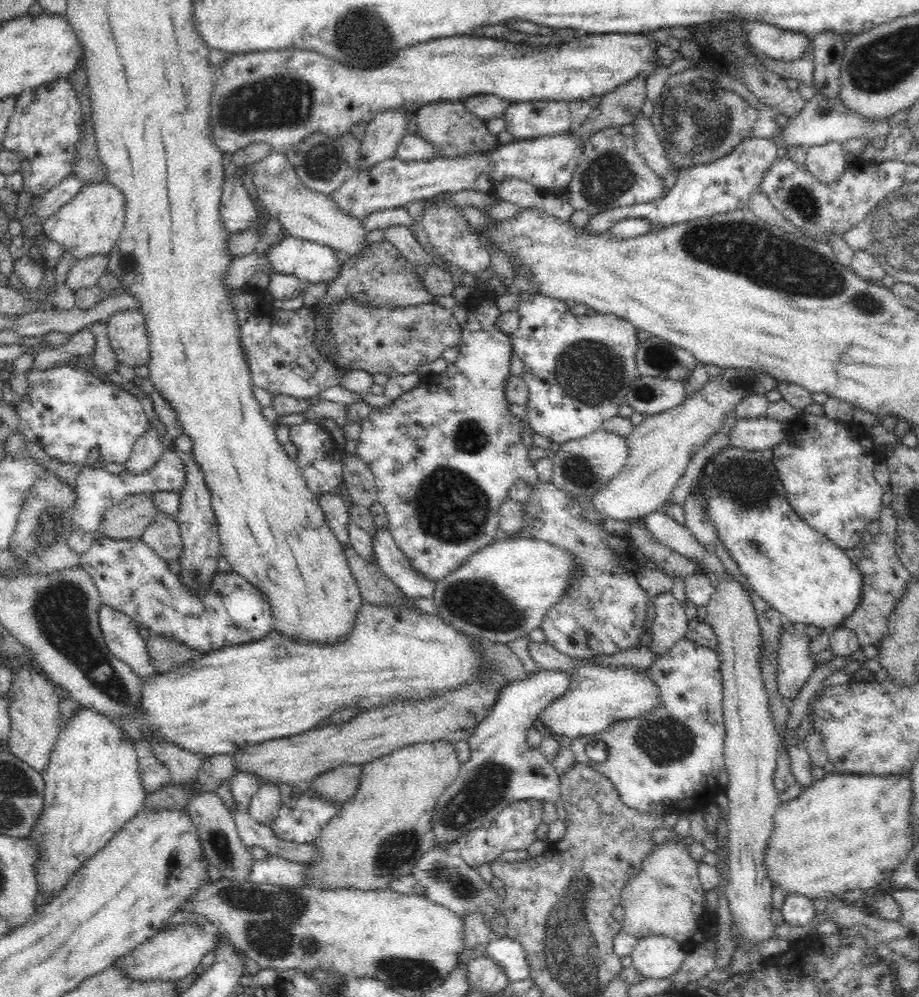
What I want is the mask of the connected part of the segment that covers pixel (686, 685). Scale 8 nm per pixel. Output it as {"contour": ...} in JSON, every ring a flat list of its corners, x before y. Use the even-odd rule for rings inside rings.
{"contour":[[683,638,666,654,654,658,648,668,648,675,663,692,663,700,656,710,638,718,618,720,603,732,574,739,570,747,575,756,574,762,586,765,596,771,599,777,608,779,628,808,648,817,655,816,659,821,660,817,669,812,700,807,707,799,716,802,718,794,723,791,717,781,718,774,725,770,723,748,727,736,720,655],[595,741,603,742,608,748,608,757,604,762,591,761,584,752,584,748]]}

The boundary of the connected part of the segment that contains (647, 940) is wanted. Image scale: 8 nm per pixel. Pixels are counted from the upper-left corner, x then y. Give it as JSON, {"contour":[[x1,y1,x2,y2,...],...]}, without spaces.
{"contour":[[650,934,638,939,638,944,632,948,630,956,633,966,648,978,672,977,686,960,686,946,669,938]]}

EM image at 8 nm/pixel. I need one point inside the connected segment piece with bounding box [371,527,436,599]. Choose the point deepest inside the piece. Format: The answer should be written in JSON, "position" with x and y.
{"position":[385,553]}

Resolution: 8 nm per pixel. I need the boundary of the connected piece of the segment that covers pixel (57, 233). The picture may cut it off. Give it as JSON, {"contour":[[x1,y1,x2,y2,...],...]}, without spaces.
{"contour":[[107,180,104,182,84,183,80,192,42,222,45,235,57,242,75,261,96,254,107,255,119,239,125,223,124,197]]}

